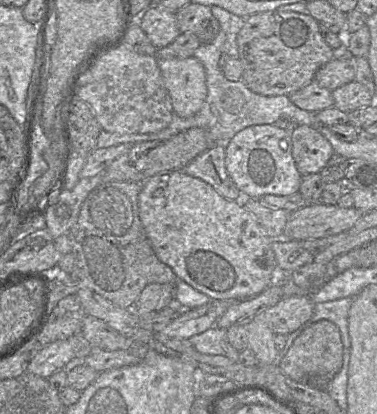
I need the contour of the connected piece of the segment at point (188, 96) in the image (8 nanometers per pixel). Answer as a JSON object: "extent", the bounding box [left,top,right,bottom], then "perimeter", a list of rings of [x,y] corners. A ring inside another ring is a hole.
{"extent":[158,56,207,118],"perimeter":[[[194,56],[158,60],[173,113],[182,118],[195,115],[207,96],[203,64]]]}

